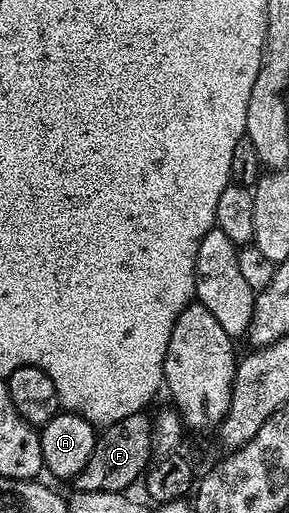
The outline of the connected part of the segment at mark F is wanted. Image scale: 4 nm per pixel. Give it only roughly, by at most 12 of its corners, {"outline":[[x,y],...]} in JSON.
{"outline":[[145,411],[104,426],[75,478],[83,491],[124,493],[154,453]]}

